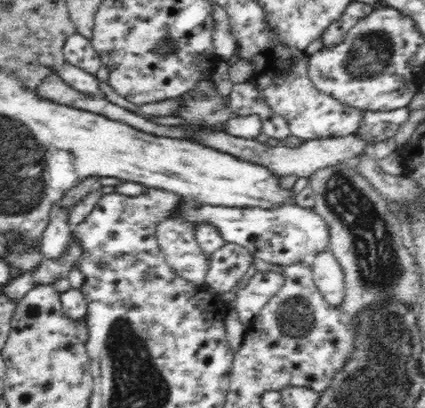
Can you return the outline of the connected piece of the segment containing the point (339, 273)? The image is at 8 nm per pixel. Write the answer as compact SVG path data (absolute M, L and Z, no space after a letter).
M327 249L316 255L311 272L316 287L326 303L339 309L344 301L345 275L334 254Z

